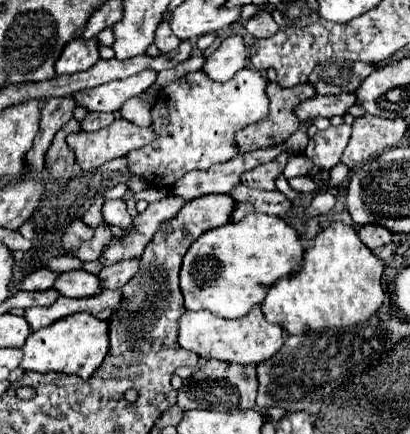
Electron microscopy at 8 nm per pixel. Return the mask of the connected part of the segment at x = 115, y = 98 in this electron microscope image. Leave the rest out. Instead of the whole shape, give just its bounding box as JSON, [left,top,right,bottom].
[74,71,156,111]

